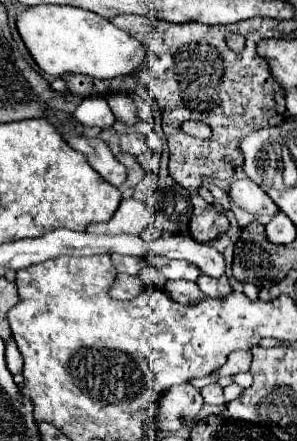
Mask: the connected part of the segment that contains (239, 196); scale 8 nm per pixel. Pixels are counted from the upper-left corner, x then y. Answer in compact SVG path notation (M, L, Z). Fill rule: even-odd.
M249 178L231 182L227 194L229 194L233 204L237 204L243 210L247 210L249 214L255 214L255 216L259 216L259 214L275 216L279 212L275 202L271 202L271 198L267 198L263 194L263 190L255 182L251 182Z

